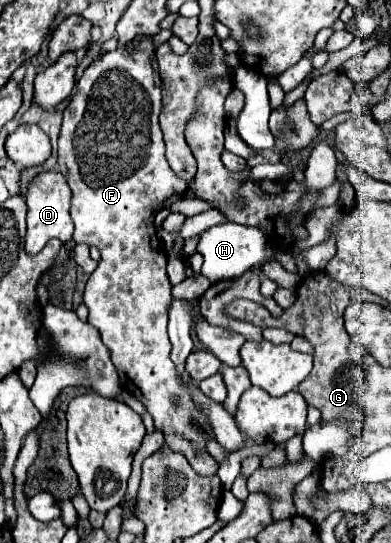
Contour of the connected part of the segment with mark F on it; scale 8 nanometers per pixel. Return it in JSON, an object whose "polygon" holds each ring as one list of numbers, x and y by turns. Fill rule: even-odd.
{"polygon":[[143,36,138,42,138,46,132,46,130,44,120,44,116,50,104,54,102,58,96,58,86,70,84,74,80,76,78,84,76,84,76,92,70,100,70,104,66,106,64,110,64,118,62,118,62,130,60,130,60,138,58,138,58,162,64,162,66,166,66,180,68,180,68,186,72,190,72,208,70,208,70,216,74,220,74,242,82,242,82,244,88,244,88,246,96,246,102,254,102,260,98,264,98,268,94,270,94,274,90,276,88,284,86,284,86,292,84,292,84,302,90,310,88,314,88,322,92,326,98,328,100,336,102,336,102,342,104,346,108,348,110,352,110,358,112,358,112,364,116,366,118,370,118,376,120,376,120,384,126,386,132,394,136,394,138,400,142,400,142,404,146,406,146,410,152,414,154,418,154,424,166,434,166,444,176,450,176,452,182,452,190,464,194,466,194,470,202,476,210,476,210,474,216,474,218,470,218,462,204,450,206,448,206,440,208,438,214,438,212,436,212,430,210,426,206,424,204,416,200,416,198,408,194,408,194,402,192,398,188,396,186,388,182,388,180,384,180,378,176,376,176,368,174,368,174,362,170,360,170,340,168,340,168,332,166,332,166,326,168,326,168,316,166,312,170,310,170,280,168,280,168,274,166,274,166,252,160,250,160,240,156,238,156,228,154,228,154,216,162,210,162,208,168,208,170,204,174,204,176,200,184,198,186,192,188,192,188,182,178,178,168,162,166,162,166,156,164,156,164,142,162,142,162,130,158,126,158,114,160,114,160,108,162,108,162,84,160,84,160,76,158,76,158,70,156,70,156,56,154,56,154,44,152,44,152,39,150,37],[190,418,196,418,202,422,202,428,206,434,202,434,196,426,192,426],[194,448,200,448,200,454,196,456]]}

